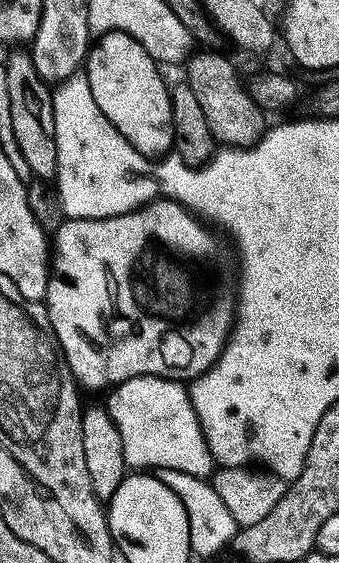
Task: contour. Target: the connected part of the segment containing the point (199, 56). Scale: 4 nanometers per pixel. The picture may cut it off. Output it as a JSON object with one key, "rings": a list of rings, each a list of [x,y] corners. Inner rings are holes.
{"rings":[[[198,51],[185,62],[185,69],[185,80],[190,89],[196,91],[196,99],[200,99],[200,107],[204,107],[208,127],[212,127],[212,135],[219,146],[249,149],[262,140],[268,131],[267,114],[253,101],[247,90],[238,85],[238,73],[228,58],[221,57],[218,53]]]}

